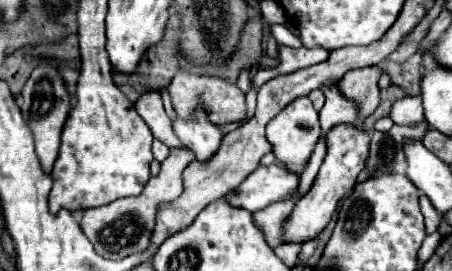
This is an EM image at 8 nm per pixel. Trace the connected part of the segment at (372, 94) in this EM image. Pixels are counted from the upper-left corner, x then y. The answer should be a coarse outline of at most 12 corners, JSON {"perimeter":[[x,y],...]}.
{"perimeter":[[366,66],[346,72],[342,92],[360,104],[360,118],[380,104],[382,70]]}

